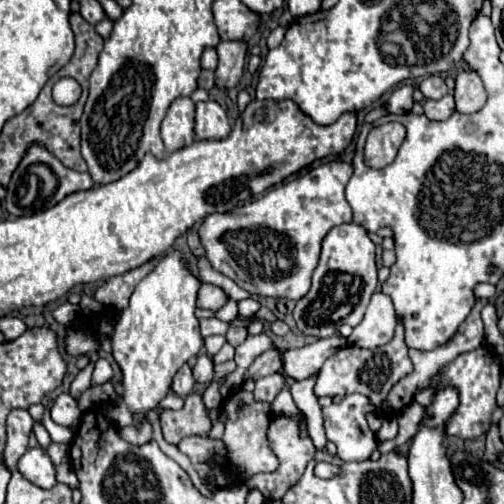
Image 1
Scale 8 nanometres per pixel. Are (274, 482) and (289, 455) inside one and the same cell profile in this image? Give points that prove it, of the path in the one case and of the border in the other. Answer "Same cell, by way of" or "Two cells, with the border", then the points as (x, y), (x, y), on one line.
Same cell, by way of (284, 470)

